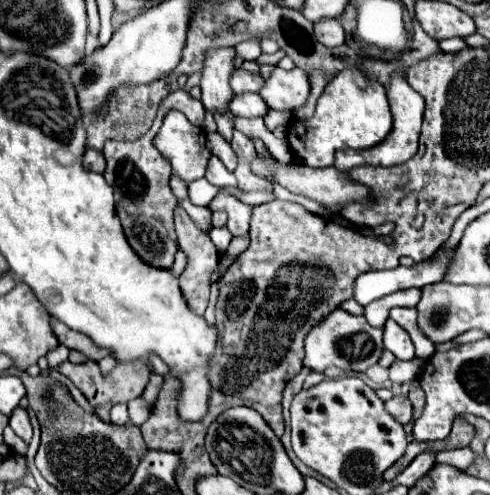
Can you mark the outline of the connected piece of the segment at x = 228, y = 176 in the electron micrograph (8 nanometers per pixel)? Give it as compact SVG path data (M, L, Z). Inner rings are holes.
M210 157L208 161L208 169L206 169L206 179L216 185L216 187L236 187L238 181L236 177L222 165L222 161L218 157Z

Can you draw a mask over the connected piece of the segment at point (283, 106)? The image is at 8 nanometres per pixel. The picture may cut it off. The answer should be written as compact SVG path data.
M274 67L272 75L264 81L264 87L260 89L260 97L264 99L264 103L268 103L270 109L280 111L296 111L300 105L306 103L308 95L308 75L300 67L294 67L290 71Z

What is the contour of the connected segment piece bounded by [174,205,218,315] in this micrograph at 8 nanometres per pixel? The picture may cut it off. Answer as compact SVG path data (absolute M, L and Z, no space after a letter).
M176 205L176 209L174 209L174 223L176 223L178 245L186 253L186 269L180 275L180 289L182 289L182 295L188 303L188 307L192 307L192 311L196 315L204 315L210 297L210 273L218 265L218 251L216 251L212 239L208 237L208 233L200 231L200 227L190 219L190 215L180 205Z

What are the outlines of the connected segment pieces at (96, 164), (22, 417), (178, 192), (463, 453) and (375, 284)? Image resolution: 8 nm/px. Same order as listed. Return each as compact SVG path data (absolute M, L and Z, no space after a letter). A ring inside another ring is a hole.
M88 149L86 155L84 155L84 167L90 169L90 171L94 171L94 173L104 173L106 159L104 159L104 155L100 151Z
M18 407L16 413L12 413L10 417L10 427L14 429L14 433L24 441L24 443L30 443L32 439L32 425L30 425L30 419L28 419L28 413Z
M172 173L172 179L170 179L170 187L172 187L172 193L178 197L178 199L184 199L188 197L188 191L186 191L186 183L180 175Z
M470 449L441 451L436 456L436 463L452 465L458 469L466 469L474 461L474 453Z
M456 247L450 249L438 249L432 259L420 261L412 267L396 267L390 271L370 271L364 273L356 279L354 285L354 299L360 305L368 305L388 293L394 293L398 289L408 289L408 287L426 287L432 283L440 283L448 271L450 261L454 259Z

